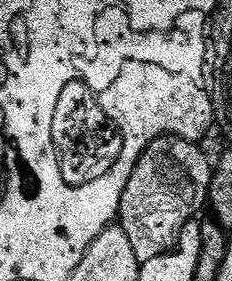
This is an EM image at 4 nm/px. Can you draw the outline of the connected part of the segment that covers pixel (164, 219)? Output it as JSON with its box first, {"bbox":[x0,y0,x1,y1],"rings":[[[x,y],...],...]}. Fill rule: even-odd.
{"bbox":[118,137,214,263],"rings":[[[158,137],[148,142],[144,154],[138,159],[130,175],[130,183],[126,183],[126,191],[122,191],[118,224],[126,231],[126,239],[130,239],[130,247],[134,247],[134,255],[141,263],[158,259],[175,249],[176,240],[180,238],[186,223],[197,216],[200,205],[208,205],[208,188],[212,182],[214,165],[211,160],[208,162],[207,155],[200,148],[199,144],[184,141],[180,137]]]}

